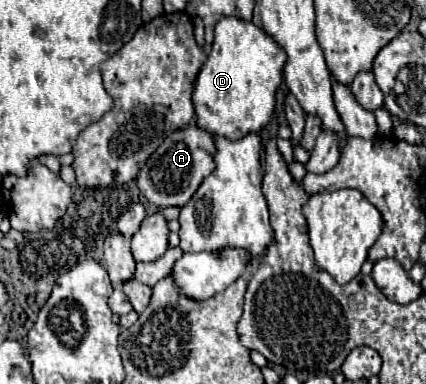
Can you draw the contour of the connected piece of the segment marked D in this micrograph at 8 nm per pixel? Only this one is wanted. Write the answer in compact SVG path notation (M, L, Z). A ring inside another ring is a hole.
M236 17L220 19L212 51L194 79L192 103L198 119L196 125L210 135L232 141L248 133L258 133L274 113L276 89L282 81L284 63L284 49L254 23Z

